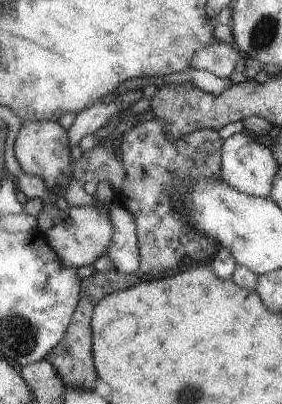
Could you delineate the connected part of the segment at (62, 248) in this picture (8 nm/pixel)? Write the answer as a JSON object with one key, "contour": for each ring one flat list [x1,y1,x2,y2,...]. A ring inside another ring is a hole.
{"contour":[[77,206,69,207,67,218,58,224,53,224,43,233,43,237,63,266,77,269,80,266,93,264,99,256,103,255,107,246,111,244,112,234,113,230,106,210,97,209,95,206]]}

